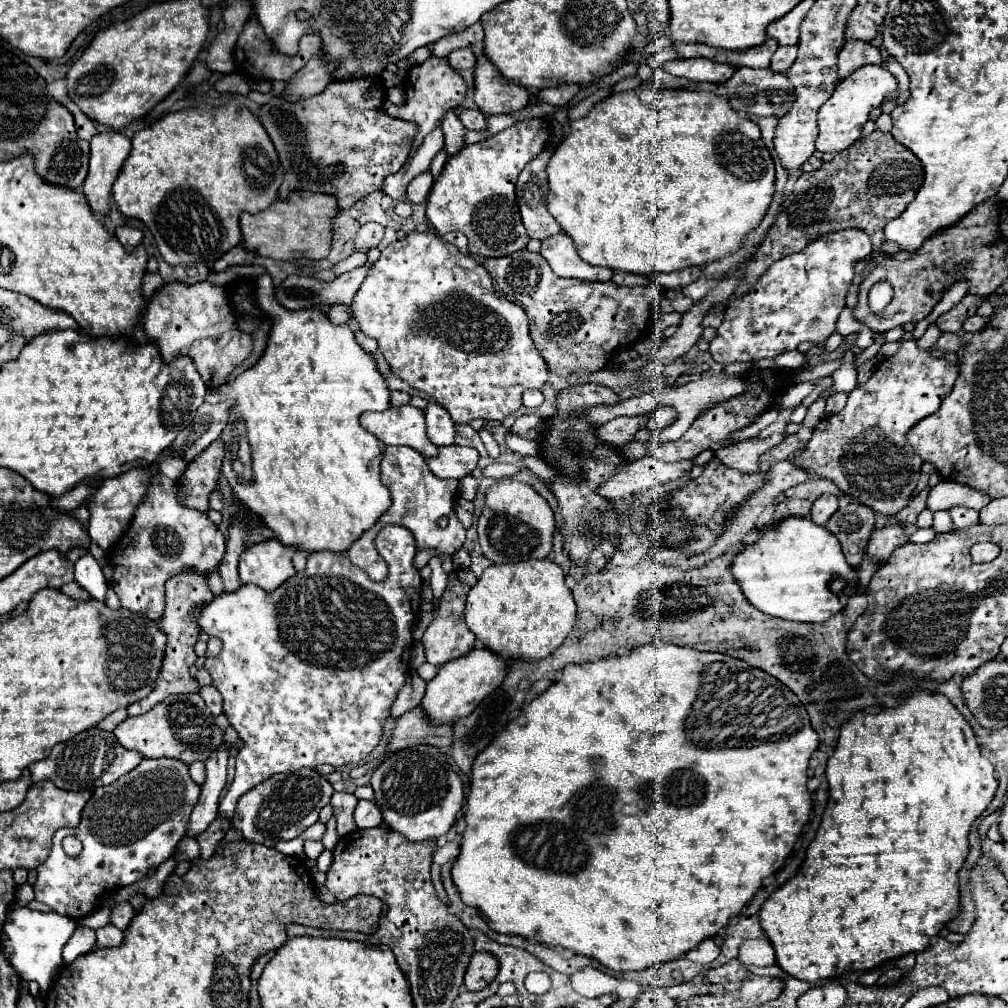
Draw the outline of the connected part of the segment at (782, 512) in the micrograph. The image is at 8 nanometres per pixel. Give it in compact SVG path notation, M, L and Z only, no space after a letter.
M785 498L781 502L777 502L775 506L775 514L773 514L773 520L779 520L779 516L789 516L789 514L799 514L799 516L805 516L809 514L811 510L811 500L807 498Z

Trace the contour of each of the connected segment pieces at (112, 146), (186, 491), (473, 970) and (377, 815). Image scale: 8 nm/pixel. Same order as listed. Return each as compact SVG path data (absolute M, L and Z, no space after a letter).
M99 132L91 138L89 174L83 182L83 192L89 206L97 214L109 212L109 196L115 176L129 156L131 140L123 132Z
M215 440L207 450L203 450L193 462L187 464L187 470L177 486L181 500L189 508L197 508L201 512L209 510L209 496L219 480L223 456L223 440Z
M475 952L465 974L467 990L483 990L497 976L497 960L489 952Z
M359 800L355 806L355 822L359 828L379 826L383 822L379 806L375 802L369 802L369 800Z

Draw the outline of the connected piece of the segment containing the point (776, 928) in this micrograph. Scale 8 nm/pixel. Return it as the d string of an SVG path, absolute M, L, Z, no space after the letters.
M913 690L909 696L901 698L897 706L883 708L879 714L869 714L865 710L853 712L847 722L841 724L841 734L835 746L833 756L827 762L825 778L829 782L829 800L825 806L825 812L821 816L821 824L817 828L815 840L809 844L805 860L801 868L797 870L795 878L787 880L781 888L777 888L761 906L759 920L761 926L771 940L775 948L777 964L791 976L805 980L805 982L817 982L823 978L833 978L843 972L853 970L871 970L881 966L885 960L899 958L909 952L921 952L927 948L933 940L933 936L939 934L939 930L949 922L959 908L959 868L969 852L967 834L973 824L973 820L989 806L993 800L997 780L993 778L993 766L981 756L979 744L975 740L975 732L967 724L967 720L961 716L961 712L943 696L943 694L927 694Z

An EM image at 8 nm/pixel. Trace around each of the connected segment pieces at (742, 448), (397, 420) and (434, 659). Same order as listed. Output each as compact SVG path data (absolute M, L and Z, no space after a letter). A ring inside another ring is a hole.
M773 434L765 440L759 438L751 438L739 444L731 444L725 448L719 448L715 452L715 458L725 464L727 468L735 468L741 472L751 472L755 474L759 470L759 458L763 452L767 452L767 448L773 448L775 444L779 444L783 440L783 434Z
M405 404L405 406L389 406L383 412L363 412L361 426L377 436L383 444L401 444L411 446L423 456L437 456L439 448L431 444L425 432L425 416L423 410Z
M455 570L453 574L449 574L449 580L447 580L447 588L441 596L441 602L439 602L439 610L437 610L437 616L435 620L429 624L429 628L425 630L423 634L423 646L425 646L425 656L427 656L427 662L435 664L435 666L441 666L465 652L469 652L473 646L475 646L475 634L469 630L469 626L465 624L465 618L463 618L463 610L465 610L465 598L467 598L467 592L471 590L471 586L475 586L477 578L471 570Z

